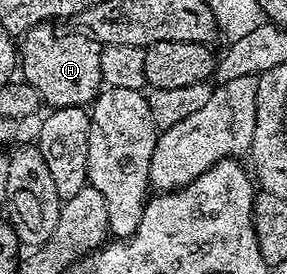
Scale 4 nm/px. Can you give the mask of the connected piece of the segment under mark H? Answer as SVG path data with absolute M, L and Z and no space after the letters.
M40 22L24 34L19 42L19 74L35 90L46 107L88 107L103 89L101 48L95 38L84 32L57 34L56 25Z

